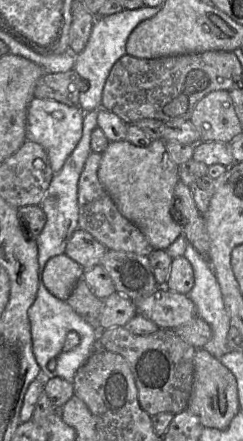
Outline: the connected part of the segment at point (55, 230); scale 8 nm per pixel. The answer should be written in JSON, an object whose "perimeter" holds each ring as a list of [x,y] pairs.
{"perimeter":[[[98,110],[85,112],[81,139],[65,160],[60,171],[53,175],[51,183],[39,204],[46,215],[46,223],[35,237],[38,247],[39,273],[49,259],[65,253],[68,241],[78,229],[78,182],[85,162],[92,152],[90,147],[91,134],[97,127],[97,116]]]}

